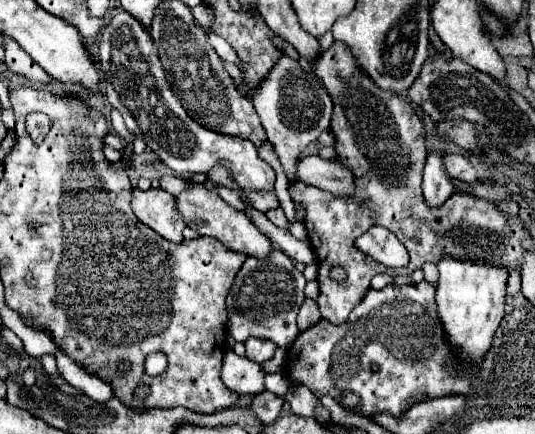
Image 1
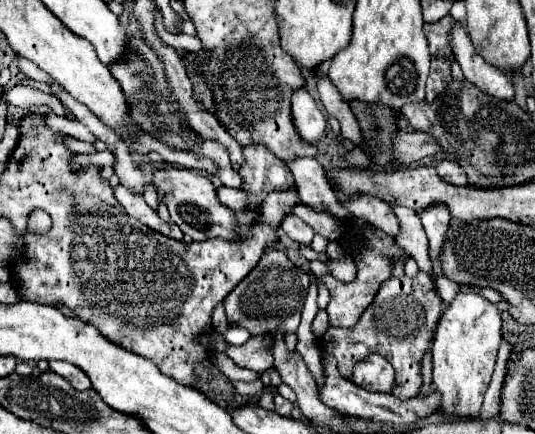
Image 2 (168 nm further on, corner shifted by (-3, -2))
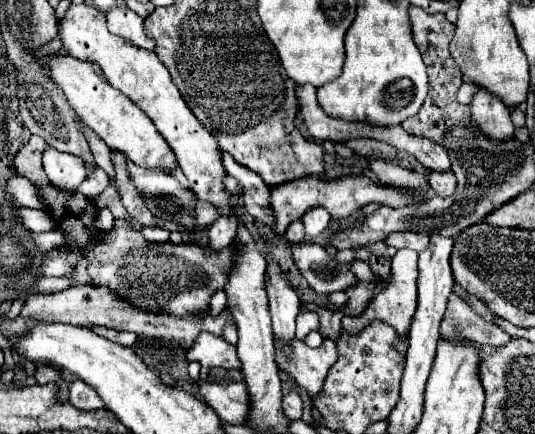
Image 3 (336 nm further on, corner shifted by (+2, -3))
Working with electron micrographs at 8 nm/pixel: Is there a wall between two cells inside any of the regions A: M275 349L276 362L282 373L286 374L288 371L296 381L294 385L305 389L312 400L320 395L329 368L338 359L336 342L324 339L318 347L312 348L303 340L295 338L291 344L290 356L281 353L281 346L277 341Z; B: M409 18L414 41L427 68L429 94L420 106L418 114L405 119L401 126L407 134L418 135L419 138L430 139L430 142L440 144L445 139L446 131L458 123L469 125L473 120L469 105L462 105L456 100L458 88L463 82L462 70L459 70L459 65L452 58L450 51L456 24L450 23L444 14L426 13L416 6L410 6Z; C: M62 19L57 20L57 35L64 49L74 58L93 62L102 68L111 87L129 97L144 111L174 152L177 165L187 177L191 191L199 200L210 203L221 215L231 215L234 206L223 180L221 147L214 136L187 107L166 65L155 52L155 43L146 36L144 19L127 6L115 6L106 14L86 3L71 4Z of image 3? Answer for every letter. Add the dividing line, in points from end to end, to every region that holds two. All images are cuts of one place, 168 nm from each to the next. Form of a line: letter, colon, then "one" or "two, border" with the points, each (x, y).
A: one
B: one
C: two, border (106, 14), (106, 26), (111, 33), (117, 34), (135, 45), (154, 50)

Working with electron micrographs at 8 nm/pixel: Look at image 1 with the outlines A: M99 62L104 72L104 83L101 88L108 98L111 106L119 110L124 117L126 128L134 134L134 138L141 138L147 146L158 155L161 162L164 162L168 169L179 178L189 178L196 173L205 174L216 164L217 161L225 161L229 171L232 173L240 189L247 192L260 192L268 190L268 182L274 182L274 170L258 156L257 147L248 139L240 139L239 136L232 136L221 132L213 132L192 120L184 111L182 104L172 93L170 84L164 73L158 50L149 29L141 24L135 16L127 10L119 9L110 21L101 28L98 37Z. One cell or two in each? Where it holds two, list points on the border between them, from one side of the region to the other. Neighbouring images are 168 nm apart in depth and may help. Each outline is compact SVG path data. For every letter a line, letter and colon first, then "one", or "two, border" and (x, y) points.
A: one

